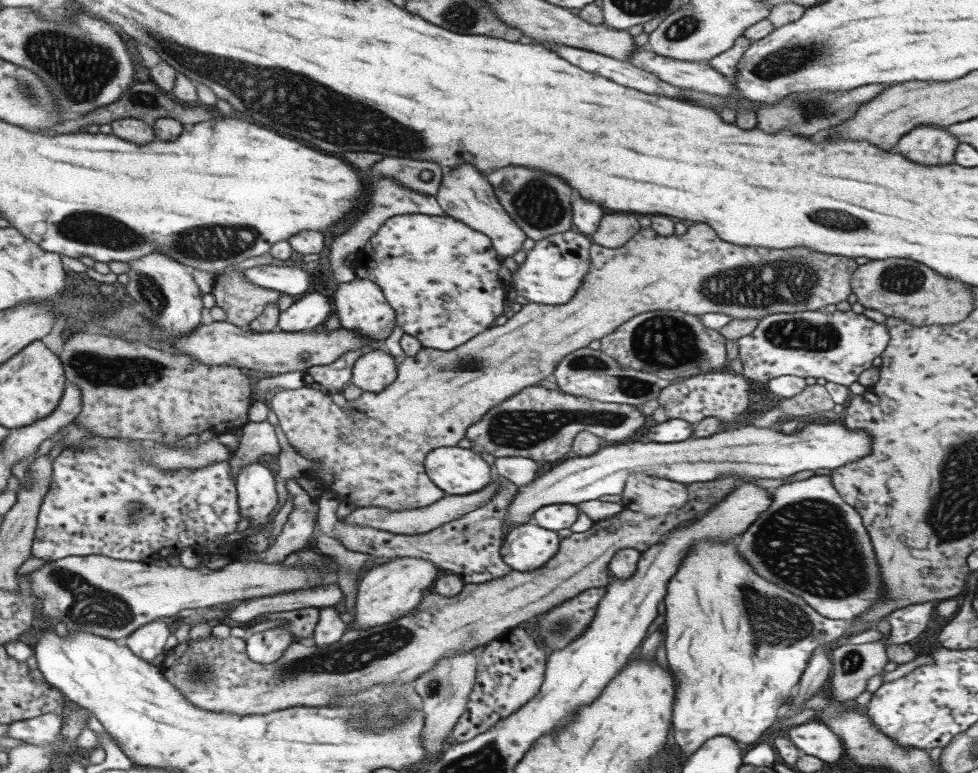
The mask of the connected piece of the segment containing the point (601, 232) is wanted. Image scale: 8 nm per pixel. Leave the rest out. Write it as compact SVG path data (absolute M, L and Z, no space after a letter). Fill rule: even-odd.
M610 214L604 216L598 230L591 235L593 242L608 248L618 248L626 244L638 230L638 218L632 214Z

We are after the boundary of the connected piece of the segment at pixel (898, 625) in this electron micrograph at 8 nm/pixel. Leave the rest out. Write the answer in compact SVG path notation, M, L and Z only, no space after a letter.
M928 601L919 605L912 604L884 616L882 620L886 620L891 626L888 644L906 644L914 640L927 628L930 616L938 603L939 601Z

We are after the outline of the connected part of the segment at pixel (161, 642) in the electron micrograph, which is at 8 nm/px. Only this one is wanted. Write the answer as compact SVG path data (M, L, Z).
M162 620L150 621L134 630L126 637L126 646L145 662L151 664L153 658L159 656L171 635L168 624Z

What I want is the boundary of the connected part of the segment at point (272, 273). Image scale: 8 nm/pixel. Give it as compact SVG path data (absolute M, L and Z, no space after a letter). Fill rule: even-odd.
M286 263L282 266L262 265L244 270L244 275L252 283L297 297L308 292L311 273L294 263Z

